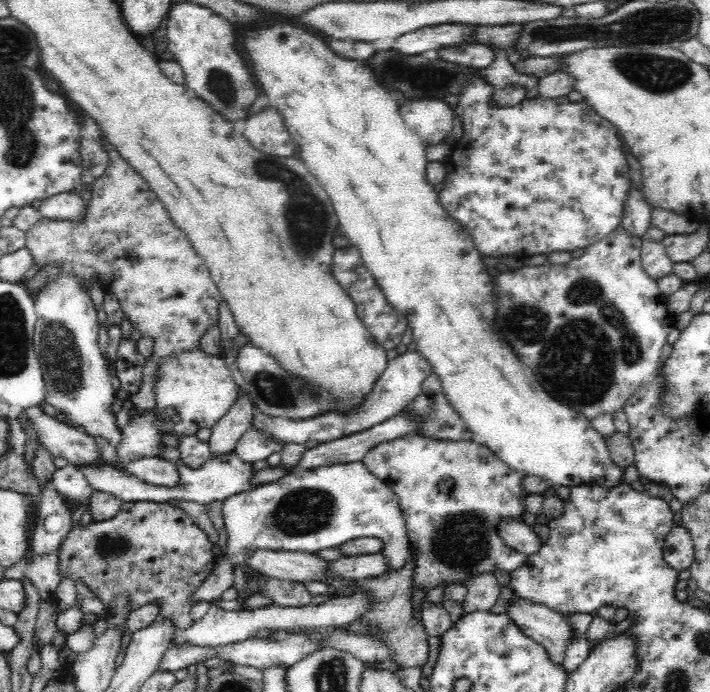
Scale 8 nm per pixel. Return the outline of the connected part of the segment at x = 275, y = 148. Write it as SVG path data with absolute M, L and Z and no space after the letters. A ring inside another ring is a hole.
M272 106L246 118L243 135L250 145L266 155L290 158L294 156L295 143L291 139L282 115Z

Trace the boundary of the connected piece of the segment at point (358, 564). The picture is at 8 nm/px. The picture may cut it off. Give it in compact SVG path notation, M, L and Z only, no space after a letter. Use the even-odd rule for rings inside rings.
M382 553L342 556L338 560L326 561L324 578L342 577L357 581L359 578L373 578L386 573L386 557Z

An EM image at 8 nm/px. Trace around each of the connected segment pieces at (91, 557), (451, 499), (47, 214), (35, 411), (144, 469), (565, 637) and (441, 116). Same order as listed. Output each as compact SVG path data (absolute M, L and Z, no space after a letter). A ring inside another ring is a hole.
M126 501L112 518L72 524L58 548L58 575L61 579L72 579L74 584L78 580L84 582L108 611L118 599L124 599L130 611L155 603L160 617L170 619L175 630L184 630L193 624L189 613L193 594L214 568L216 558L212 547L206 534L182 509L171 503Z
M412 434L377 444L370 452L366 453L363 458L364 466L368 472L372 473L378 480L384 481L388 488L394 491L398 497L398 507L402 511L402 518L405 522L406 532L408 535L408 542L410 545L410 554L412 558L412 584L410 584L410 600L413 593L417 590L422 590L427 593L436 586L444 585L444 588L451 584L465 584L473 577L479 574L494 573L496 570L506 570L511 573L517 568L520 568L526 560L526 555L518 552L504 544L504 540L498 534L498 527L506 521L523 521L523 514L526 510L526 498L528 494L523 491L522 481L528 475L525 472L520 472L510 468L503 460L500 460L487 446L475 443L472 440L434 440L429 436L422 436L420 434Z
M70 191L45 198L41 204L40 215L49 220L82 221L85 218L84 201Z
M31 406L23 412L30 418L30 425L34 427L42 446L54 458L63 458L78 468L101 465L105 462L95 438L86 434L84 430L77 430L73 426L58 422L38 406Z
M142 456L130 460L125 470L138 480L156 486L174 486L178 482L176 465L161 457Z
M522 597L515 598L508 607L507 615L525 636L545 648L556 665L564 664L568 644L580 639L568 623L567 615Z
M410 99L400 114L406 126L416 132L426 146L442 143L452 130L454 111L443 100Z

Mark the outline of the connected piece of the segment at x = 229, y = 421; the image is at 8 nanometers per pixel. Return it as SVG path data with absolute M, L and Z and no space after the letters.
M239 393L237 403L212 426L207 441L210 457L221 457L235 452L240 437L251 428L252 403L244 394Z

